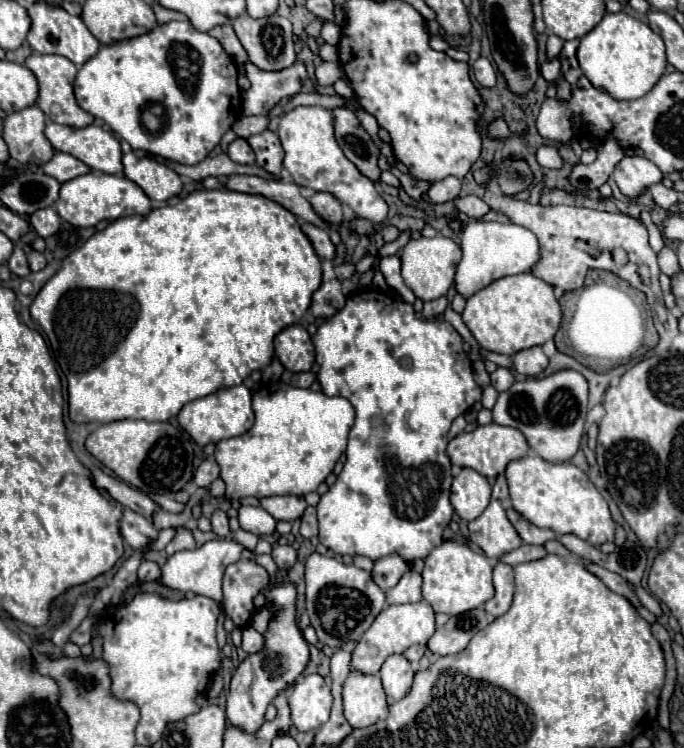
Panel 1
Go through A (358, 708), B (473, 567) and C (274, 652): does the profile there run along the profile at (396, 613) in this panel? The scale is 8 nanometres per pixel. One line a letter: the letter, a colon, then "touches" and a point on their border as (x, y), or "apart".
A: touches (363, 672)
B: touches (430, 606)
C: apart

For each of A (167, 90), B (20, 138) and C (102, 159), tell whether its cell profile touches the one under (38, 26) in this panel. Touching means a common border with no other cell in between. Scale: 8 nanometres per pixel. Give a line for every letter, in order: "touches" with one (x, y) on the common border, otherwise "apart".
A: touches (90, 57)
B: apart
C: apart

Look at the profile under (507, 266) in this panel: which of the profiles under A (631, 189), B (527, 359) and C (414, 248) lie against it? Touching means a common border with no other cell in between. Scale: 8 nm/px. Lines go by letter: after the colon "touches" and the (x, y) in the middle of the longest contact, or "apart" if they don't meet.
A: apart
B: apart
C: touches (458, 263)

